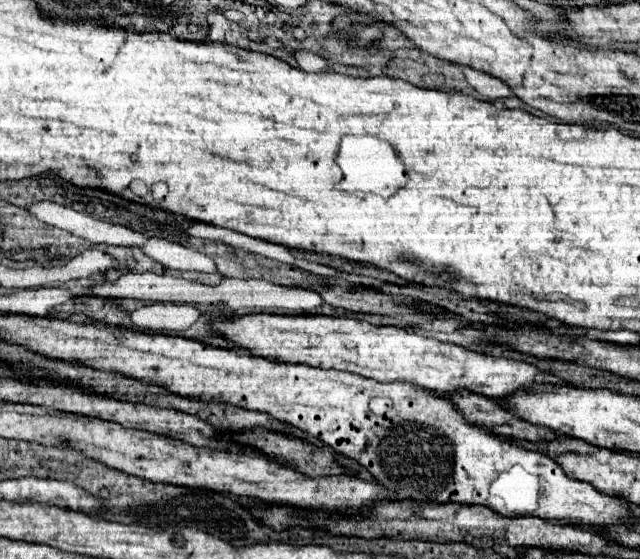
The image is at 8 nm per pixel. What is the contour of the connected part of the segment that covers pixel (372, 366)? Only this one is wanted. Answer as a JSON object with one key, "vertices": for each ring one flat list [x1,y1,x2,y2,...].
{"vertices":[[262,312,214,322,214,328,234,342,234,346,252,350,254,356,276,358,288,364,344,370,364,378,374,378,378,382,412,382,426,390,444,394,470,390,500,402,508,400,518,390,530,392,536,384,536,376,542,372,536,364,486,356,458,344,418,336,406,328,374,326,354,318,314,314,278,316]]}

